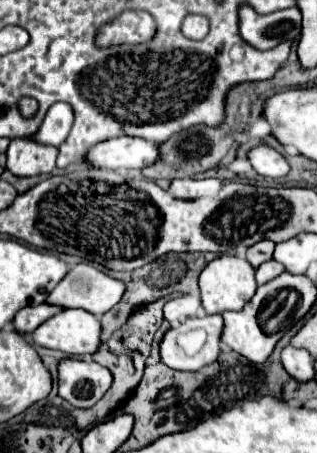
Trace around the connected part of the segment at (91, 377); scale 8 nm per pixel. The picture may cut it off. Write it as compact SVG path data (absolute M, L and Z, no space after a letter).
M63 359L59 363L59 395L73 407L93 407L113 385L113 375L95 361Z

